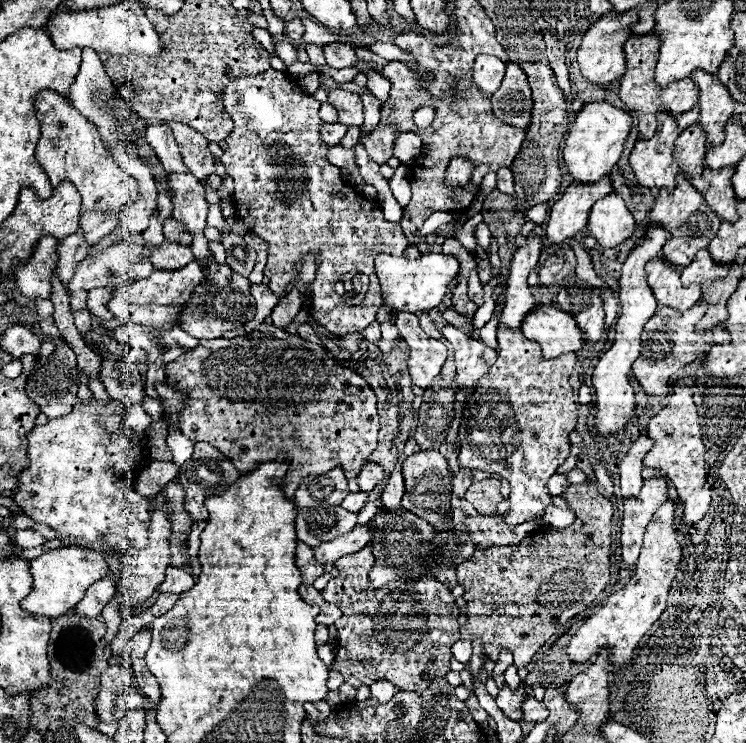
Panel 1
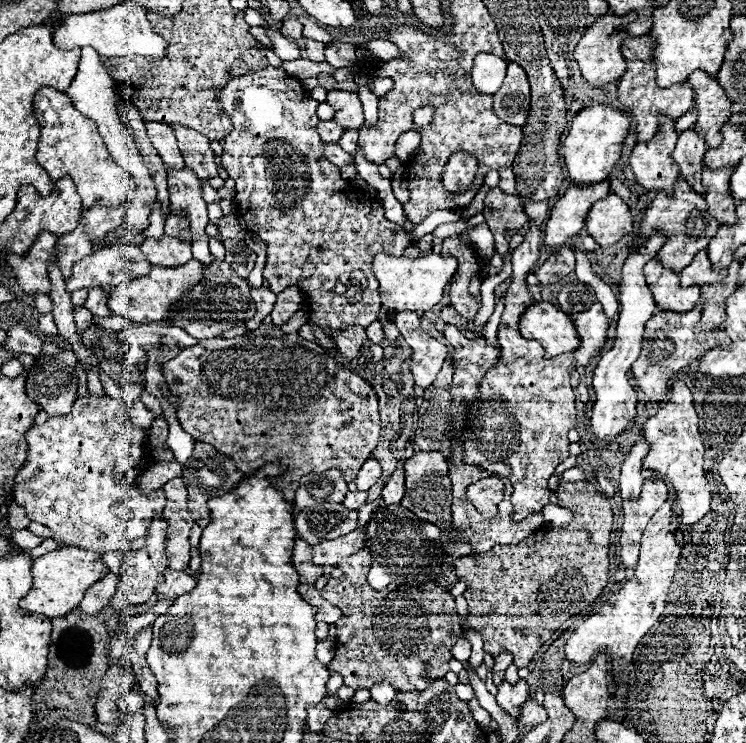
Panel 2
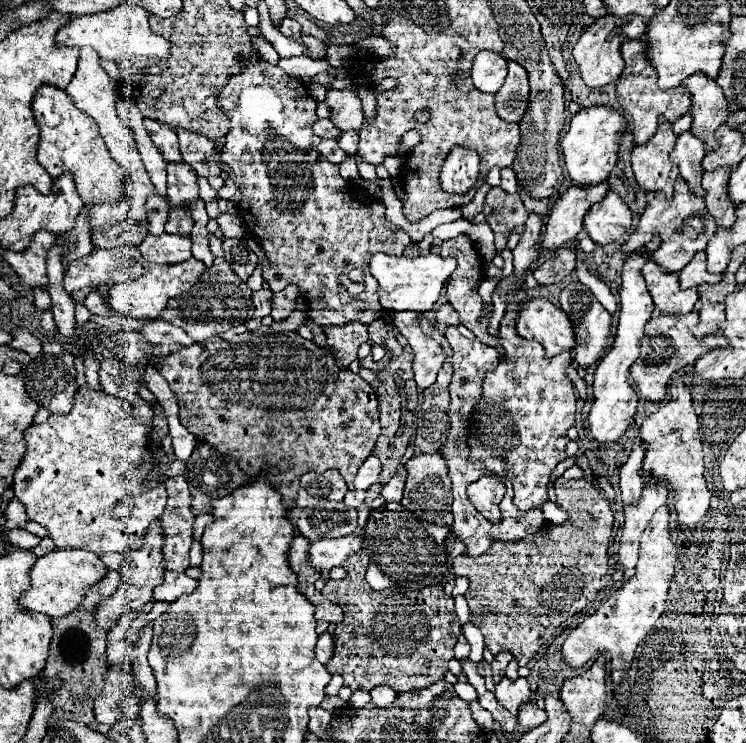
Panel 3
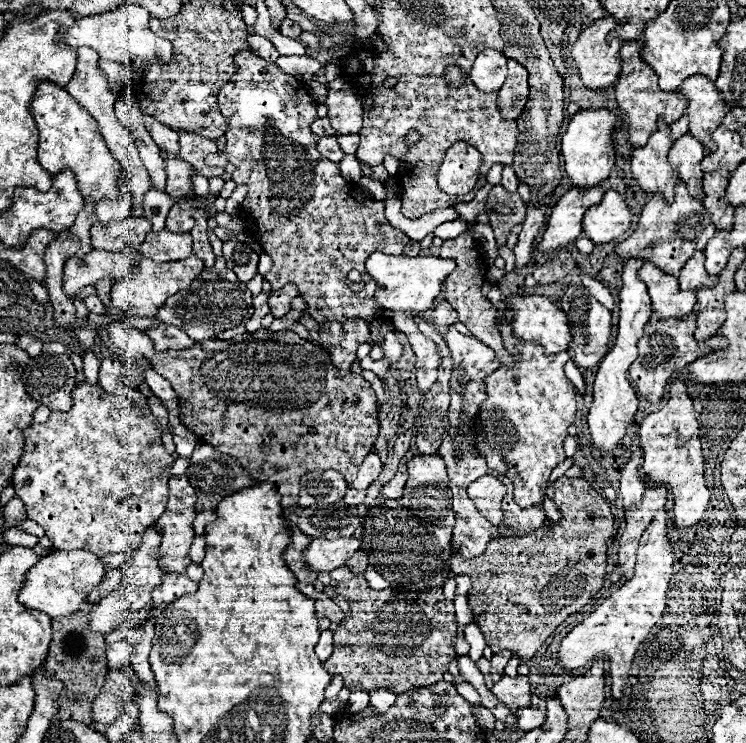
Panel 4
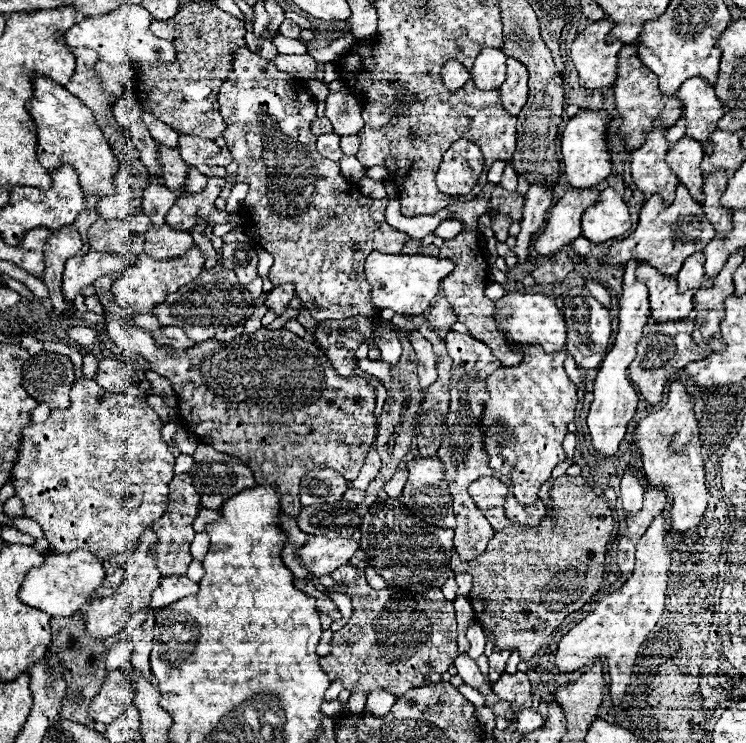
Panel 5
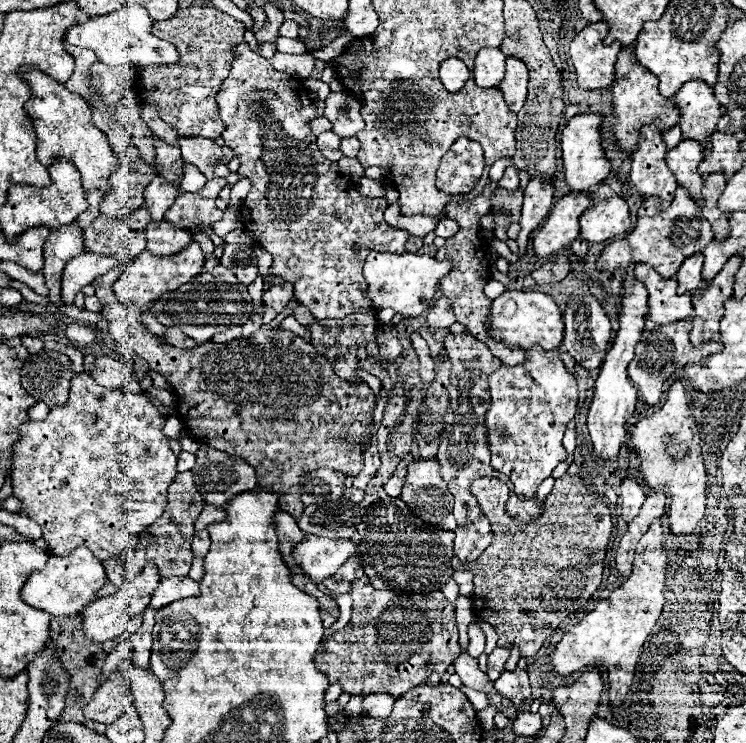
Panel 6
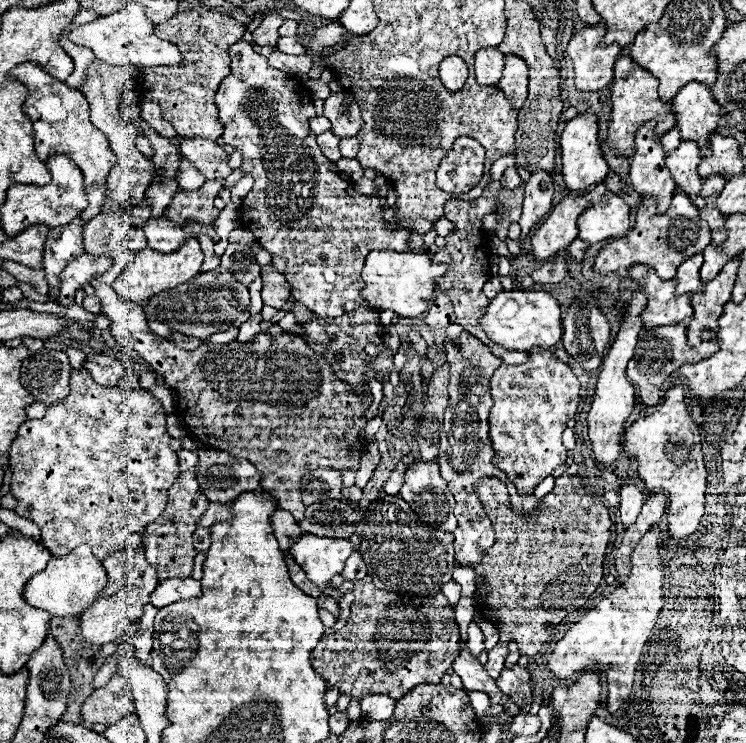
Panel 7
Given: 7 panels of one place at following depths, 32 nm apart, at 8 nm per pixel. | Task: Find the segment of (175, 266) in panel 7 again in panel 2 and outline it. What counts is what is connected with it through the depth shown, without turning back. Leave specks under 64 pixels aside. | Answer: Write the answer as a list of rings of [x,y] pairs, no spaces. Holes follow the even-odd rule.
[[[190,260],[184,266],[178,268],[164,268],[164,266],[152,266],[152,272],[140,280],[124,282],[110,292],[108,308],[114,316],[128,318],[136,324],[158,324],[158,322],[170,322],[170,312],[176,302],[188,300],[190,290],[202,280],[204,264],[198,260]]]

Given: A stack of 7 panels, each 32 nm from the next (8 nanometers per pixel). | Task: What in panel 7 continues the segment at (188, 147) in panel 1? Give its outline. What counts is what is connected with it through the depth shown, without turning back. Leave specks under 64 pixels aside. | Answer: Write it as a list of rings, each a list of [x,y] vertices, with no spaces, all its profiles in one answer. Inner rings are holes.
[[[204,138],[180,140],[180,150],[200,170],[200,174],[206,176],[206,180],[226,178],[228,174],[232,174],[224,148],[212,140]]]

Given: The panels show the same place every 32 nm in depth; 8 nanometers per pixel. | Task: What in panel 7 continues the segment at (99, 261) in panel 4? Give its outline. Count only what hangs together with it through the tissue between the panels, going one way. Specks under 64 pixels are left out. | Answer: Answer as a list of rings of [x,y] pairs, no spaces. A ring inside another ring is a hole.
[[[80,254],[60,274],[60,296],[58,304],[68,306],[74,302],[76,290],[82,286],[90,284],[94,276],[100,276],[112,265],[112,261],[102,256],[92,256],[92,254]]]

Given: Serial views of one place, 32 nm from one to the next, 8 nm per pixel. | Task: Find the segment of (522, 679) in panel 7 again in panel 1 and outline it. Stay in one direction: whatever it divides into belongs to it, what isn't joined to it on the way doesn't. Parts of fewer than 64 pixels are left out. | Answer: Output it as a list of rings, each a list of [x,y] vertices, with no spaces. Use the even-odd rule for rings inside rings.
[[[504,686],[504,688],[500,690],[500,694],[496,696],[496,704],[498,704],[498,708],[500,708],[510,720],[520,722],[522,716],[524,716],[524,712],[522,712],[522,702],[524,702],[524,698],[526,698],[524,686],[520,686],[516,692],[512,692],[508,686]]]

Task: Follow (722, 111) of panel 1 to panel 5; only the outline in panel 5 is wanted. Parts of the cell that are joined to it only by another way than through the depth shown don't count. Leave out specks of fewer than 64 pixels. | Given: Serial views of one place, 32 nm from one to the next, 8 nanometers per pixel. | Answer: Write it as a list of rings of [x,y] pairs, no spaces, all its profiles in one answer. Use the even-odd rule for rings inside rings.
[[[694,76],[686,80],[676,94],[684,102],[686,136],[692,136],[704,146],[712,146],[710,136],[718,128],[718,120],[728,112],[718,100],[714,86],[700,76]]]

